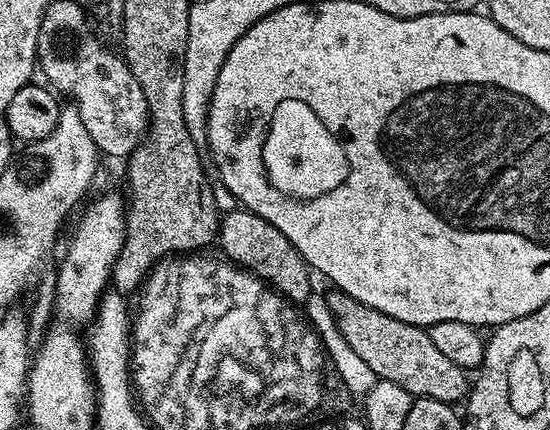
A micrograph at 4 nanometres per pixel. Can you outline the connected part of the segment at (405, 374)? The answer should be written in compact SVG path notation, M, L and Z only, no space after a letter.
M342 292L328 293L326 300L337 320L341 336L345 336L353 352L357 352L357 356L361 356L361 360L373 368L376 379L392 381L415 398L432 398L452 404L462 403L466 399L469 393L468 371L453 364L433 344L424 327L385 316L385 312L377 312L377 308L369 308L369 304L361 304L361 300Z

